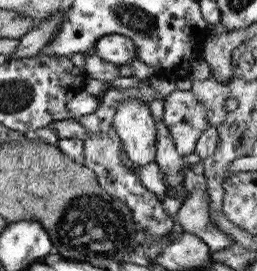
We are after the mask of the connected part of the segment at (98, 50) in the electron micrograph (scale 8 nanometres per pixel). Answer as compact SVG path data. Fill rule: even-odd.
M112 34L99 38L94 53L101 59L120 66L130 64L137 57L137 47L132 39Z

